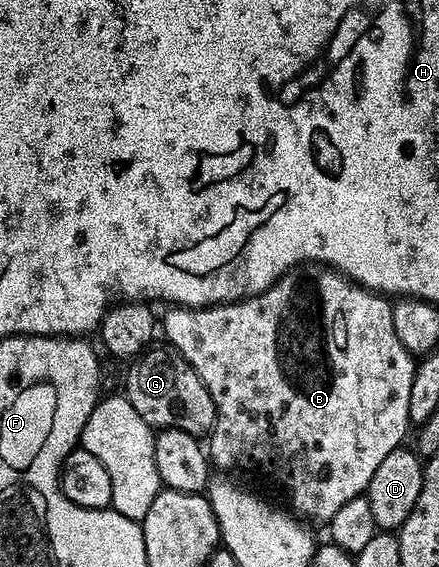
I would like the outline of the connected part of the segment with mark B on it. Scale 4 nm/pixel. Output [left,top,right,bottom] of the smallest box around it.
[162,263,417,524]

